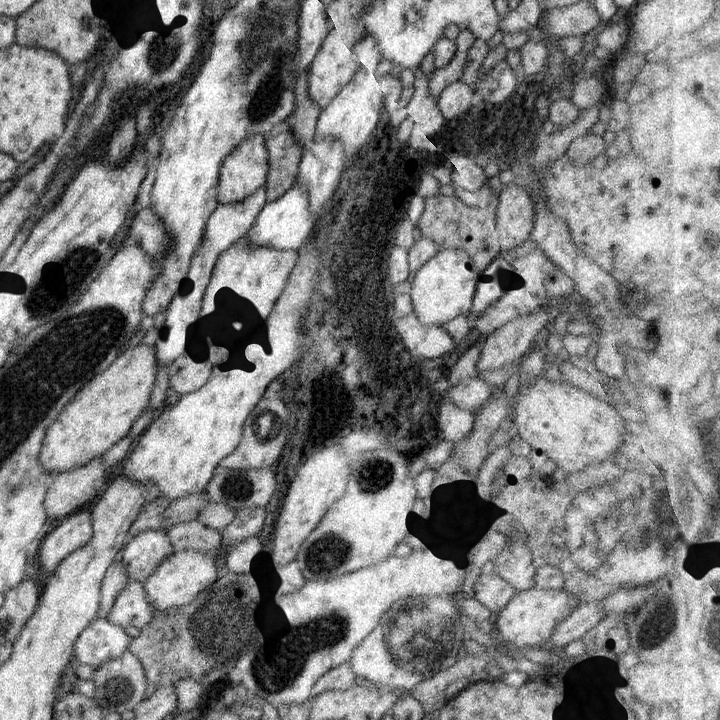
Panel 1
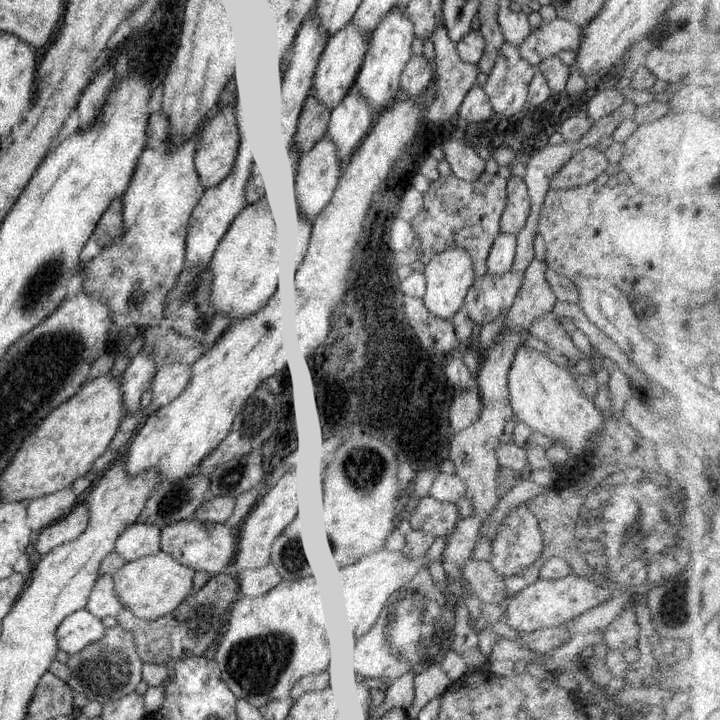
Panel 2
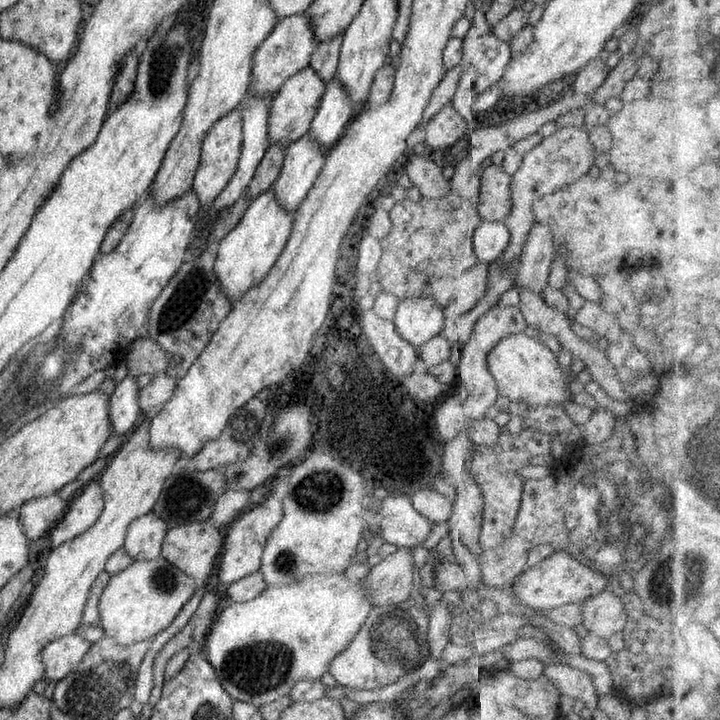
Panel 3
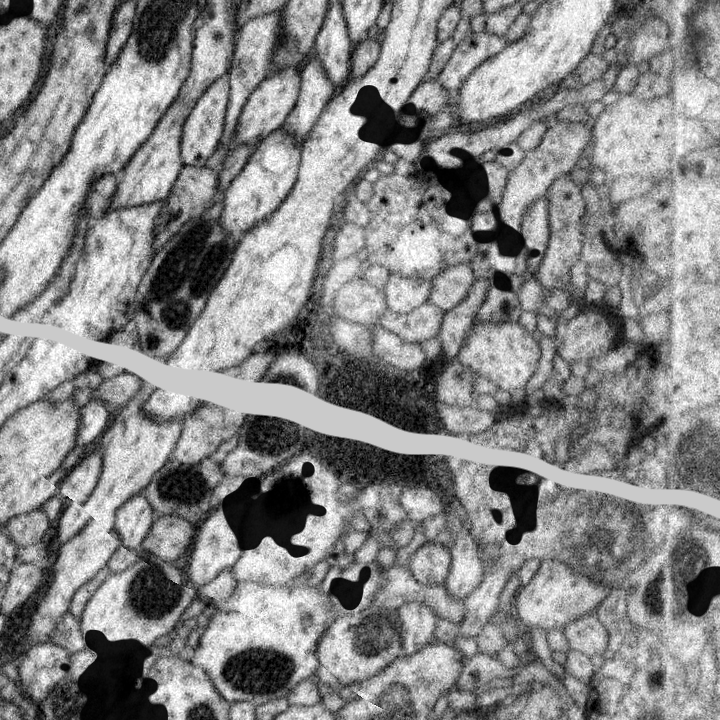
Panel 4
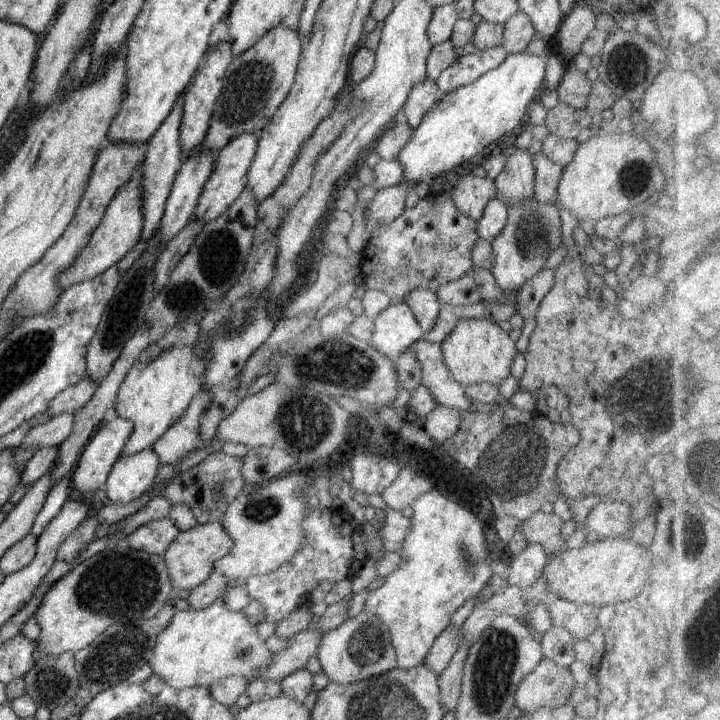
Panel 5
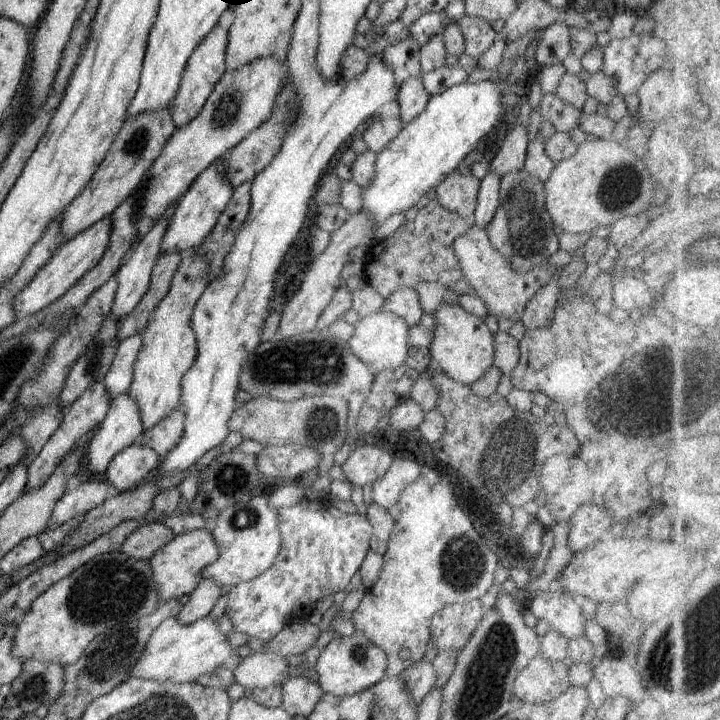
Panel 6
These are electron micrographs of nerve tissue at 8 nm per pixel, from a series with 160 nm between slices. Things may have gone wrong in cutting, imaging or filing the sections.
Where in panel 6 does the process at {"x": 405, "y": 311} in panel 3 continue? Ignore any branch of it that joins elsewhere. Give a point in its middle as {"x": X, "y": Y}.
{"x": 381, "y": 341}

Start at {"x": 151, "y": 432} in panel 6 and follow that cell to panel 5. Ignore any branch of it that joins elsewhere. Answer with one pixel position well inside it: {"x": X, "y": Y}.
{"x": 177, "y": 443}

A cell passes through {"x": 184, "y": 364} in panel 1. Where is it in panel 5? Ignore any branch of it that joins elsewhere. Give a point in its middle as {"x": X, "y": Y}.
{"x": 53, "y": 434}

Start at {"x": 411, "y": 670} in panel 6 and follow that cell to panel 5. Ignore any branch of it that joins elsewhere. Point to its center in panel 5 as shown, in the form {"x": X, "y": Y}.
{"x": 445, "y": 648}

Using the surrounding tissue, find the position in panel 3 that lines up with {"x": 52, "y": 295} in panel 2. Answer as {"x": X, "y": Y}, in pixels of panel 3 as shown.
{"x": 67, "y": 299}

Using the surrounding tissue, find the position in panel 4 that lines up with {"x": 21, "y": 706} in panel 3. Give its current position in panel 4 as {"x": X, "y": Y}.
{"x": 24, "y": 713}

